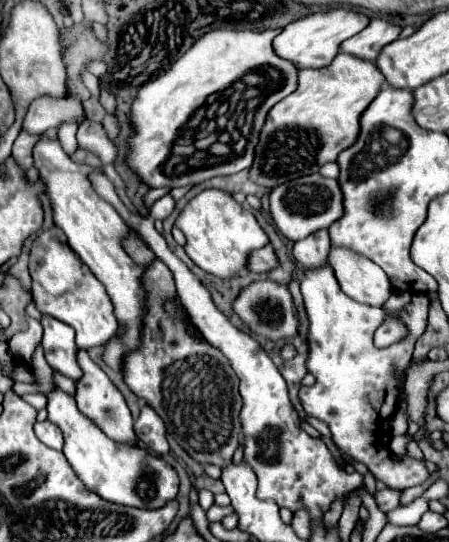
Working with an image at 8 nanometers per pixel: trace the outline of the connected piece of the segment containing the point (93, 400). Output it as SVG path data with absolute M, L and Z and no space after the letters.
M80 349L76 353L76 361L82 369L82 377L76 381L76 403L80 407L80 411L84 415L88 415L88 419L92 419L110 439L116 441L136 441L134 429L132 429L132 415L130 409L122 397L122 393L118 391L118 387L110 381L110 377L90 359L90 355Z

